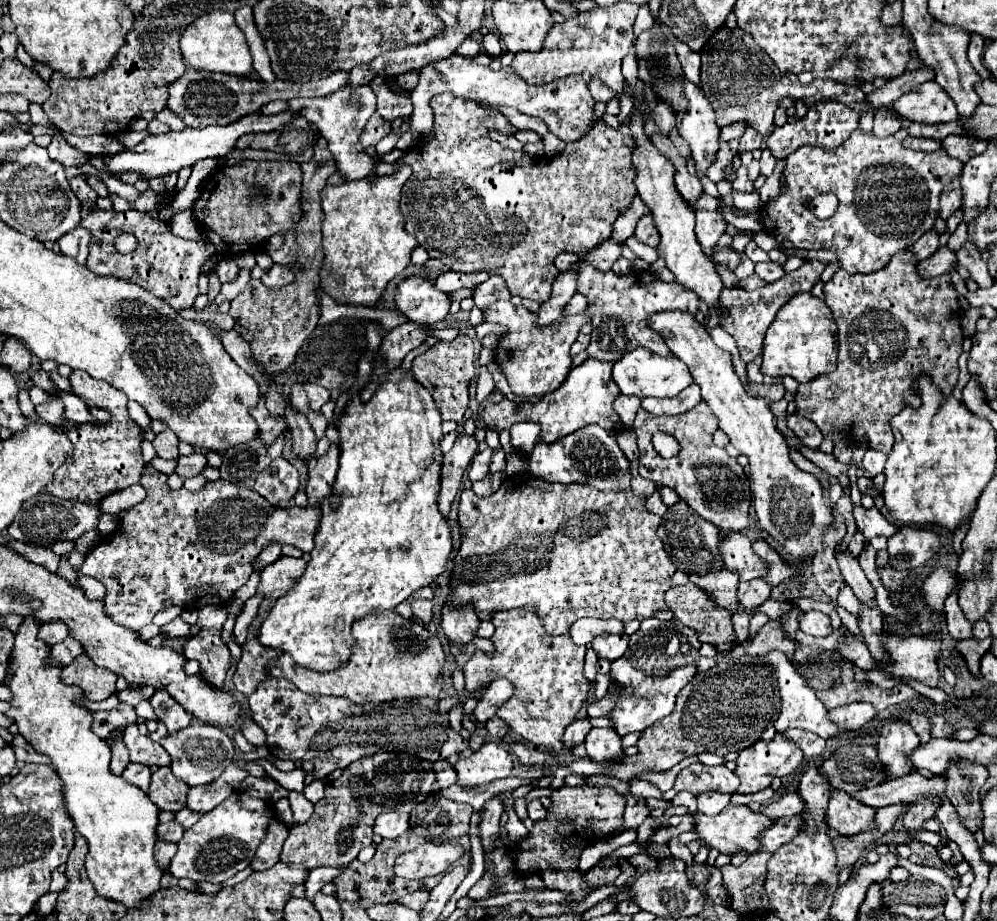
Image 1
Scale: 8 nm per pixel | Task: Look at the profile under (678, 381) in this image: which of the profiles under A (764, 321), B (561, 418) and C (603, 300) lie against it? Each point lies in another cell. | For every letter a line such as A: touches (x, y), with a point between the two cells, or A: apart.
A: apart
B: touches (614, 379)
C: touches (644, 348)

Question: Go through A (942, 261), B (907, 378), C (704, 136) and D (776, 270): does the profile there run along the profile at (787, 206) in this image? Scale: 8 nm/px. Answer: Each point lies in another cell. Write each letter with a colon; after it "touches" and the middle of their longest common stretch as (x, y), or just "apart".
A: apart
B: touches (876, 270)
C: apart
D: apart

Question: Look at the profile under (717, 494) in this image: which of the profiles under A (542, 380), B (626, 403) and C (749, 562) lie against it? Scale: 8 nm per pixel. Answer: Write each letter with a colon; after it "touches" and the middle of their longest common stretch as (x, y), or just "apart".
A: apart
B: touches (634, 417)
C: touches (733, 531)

